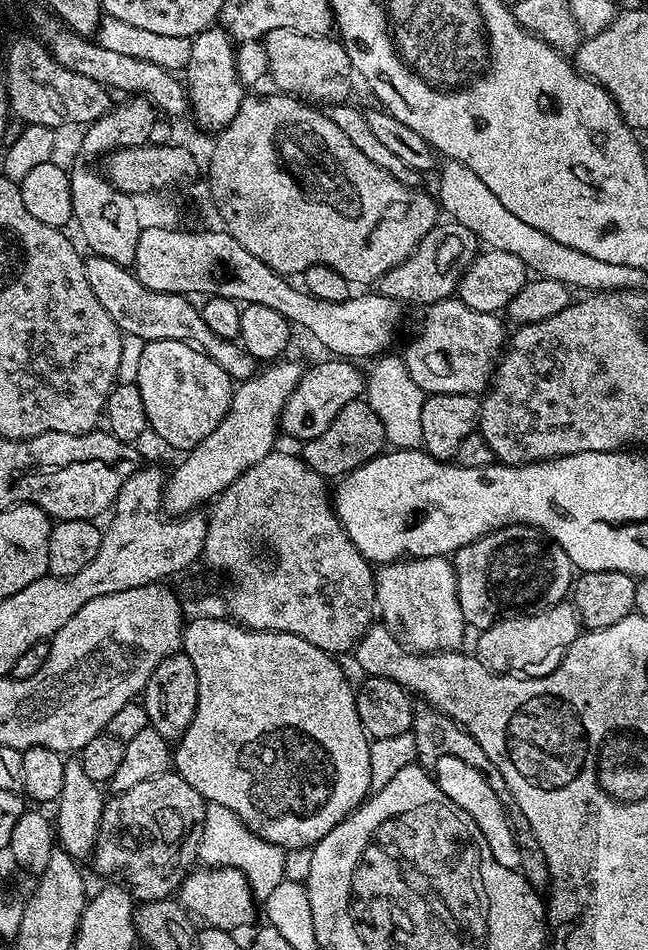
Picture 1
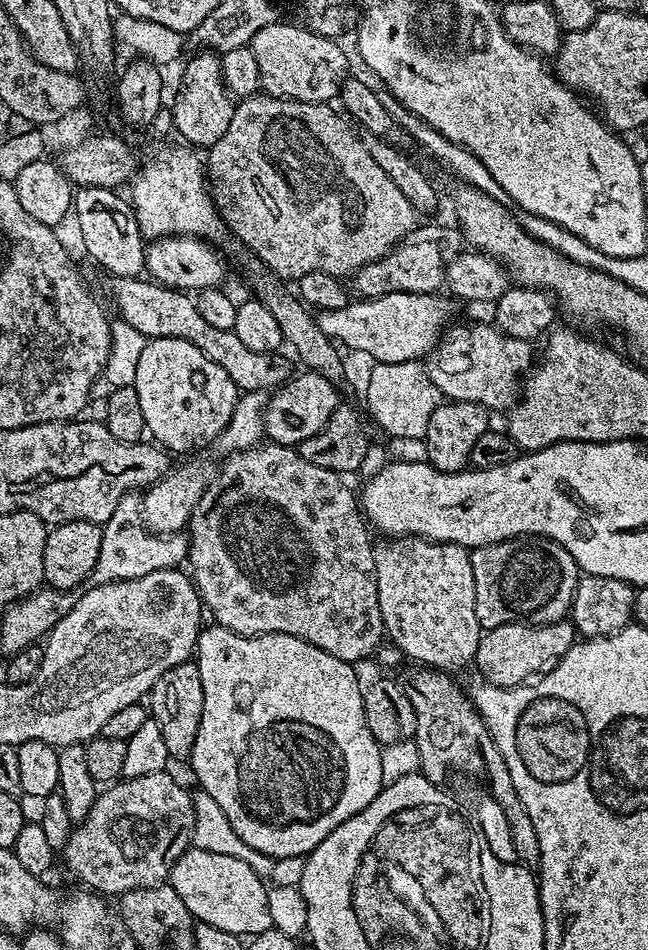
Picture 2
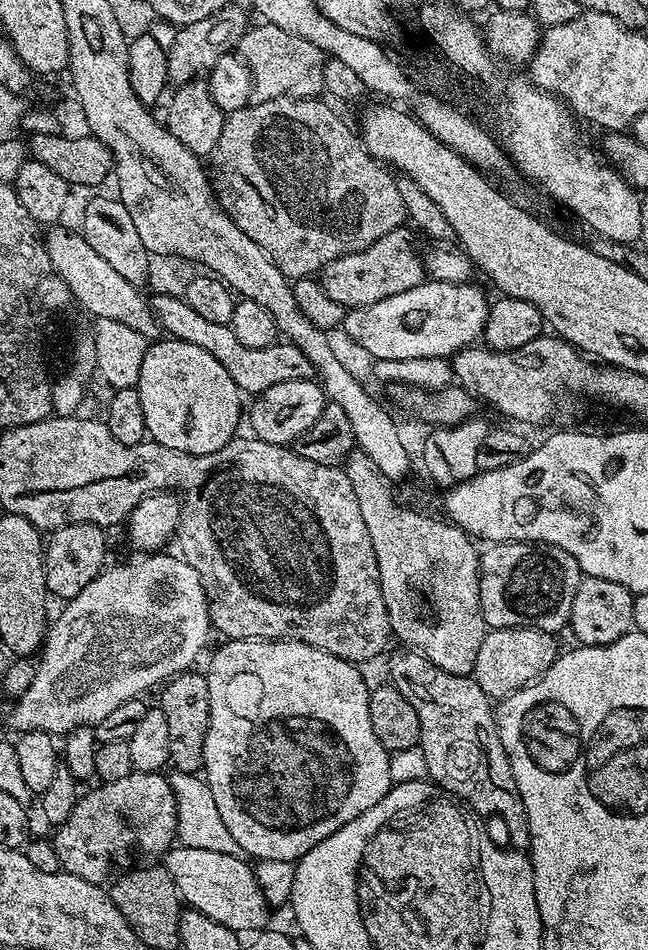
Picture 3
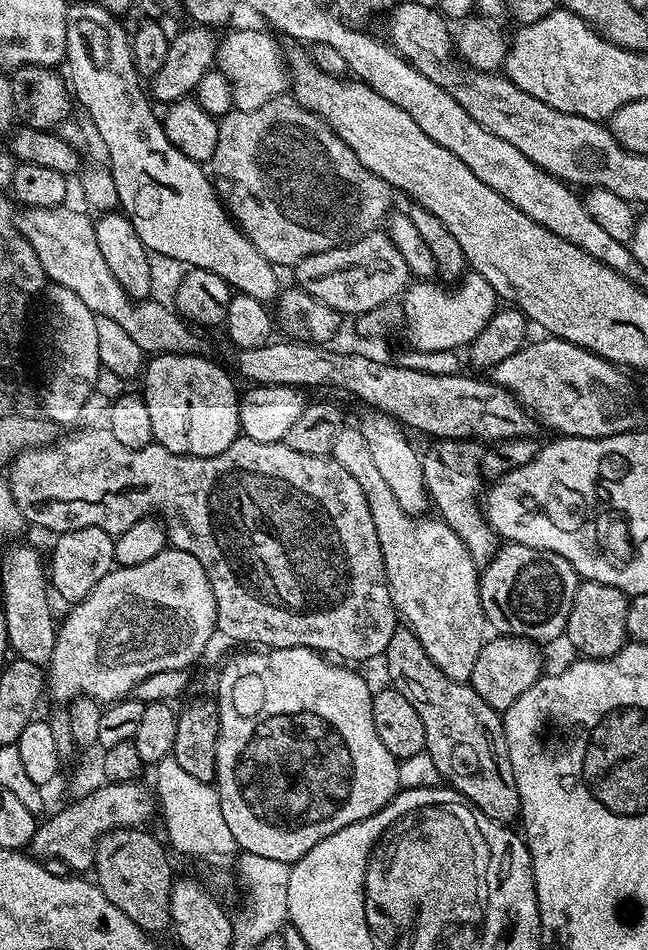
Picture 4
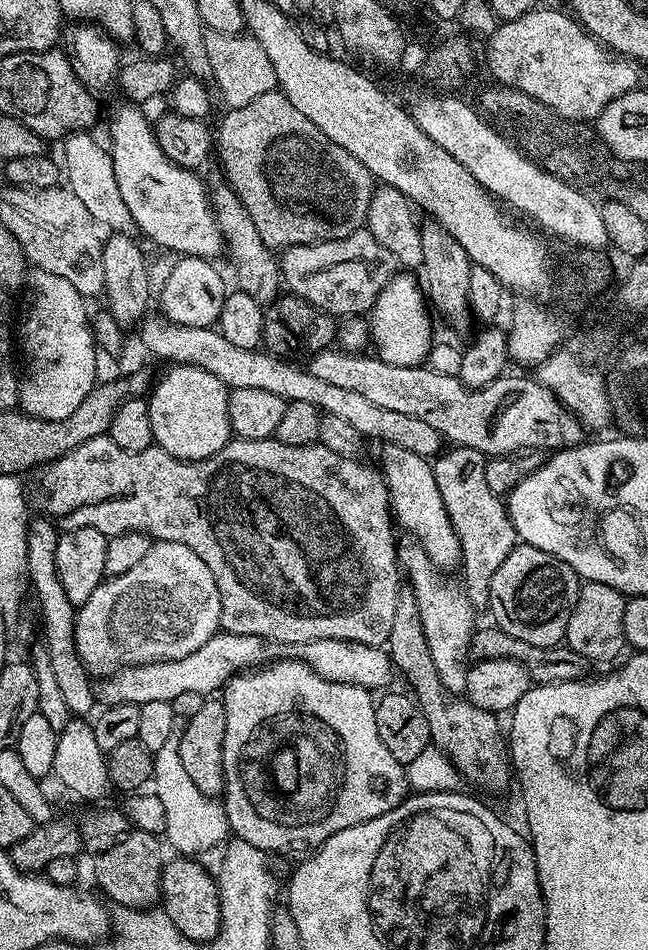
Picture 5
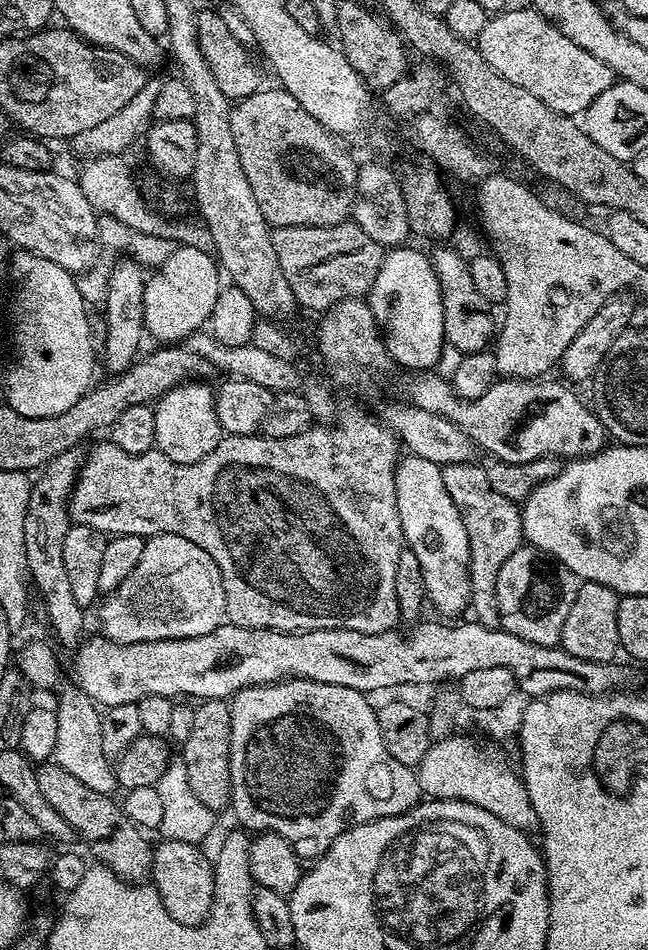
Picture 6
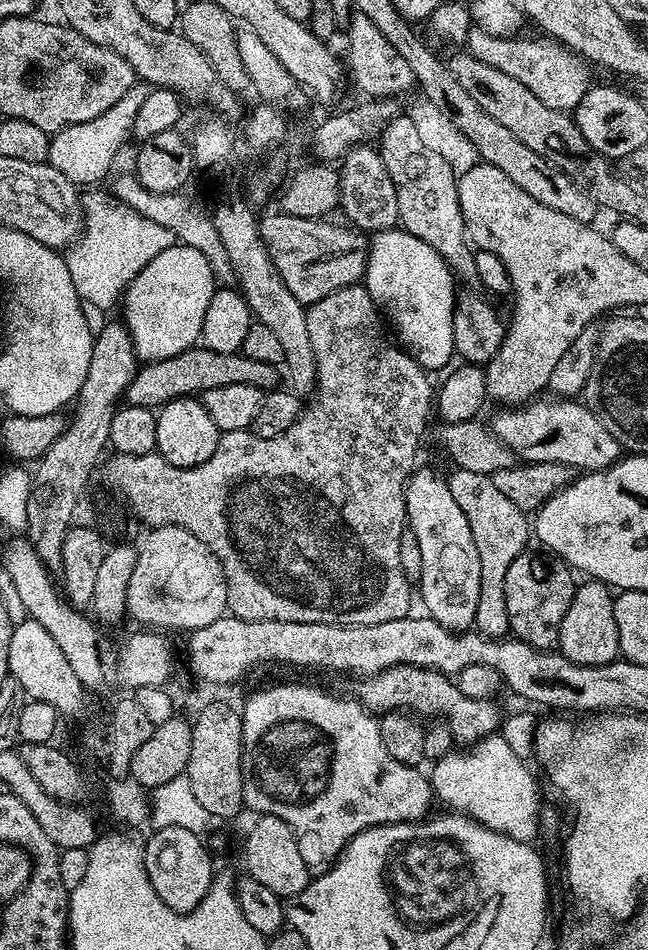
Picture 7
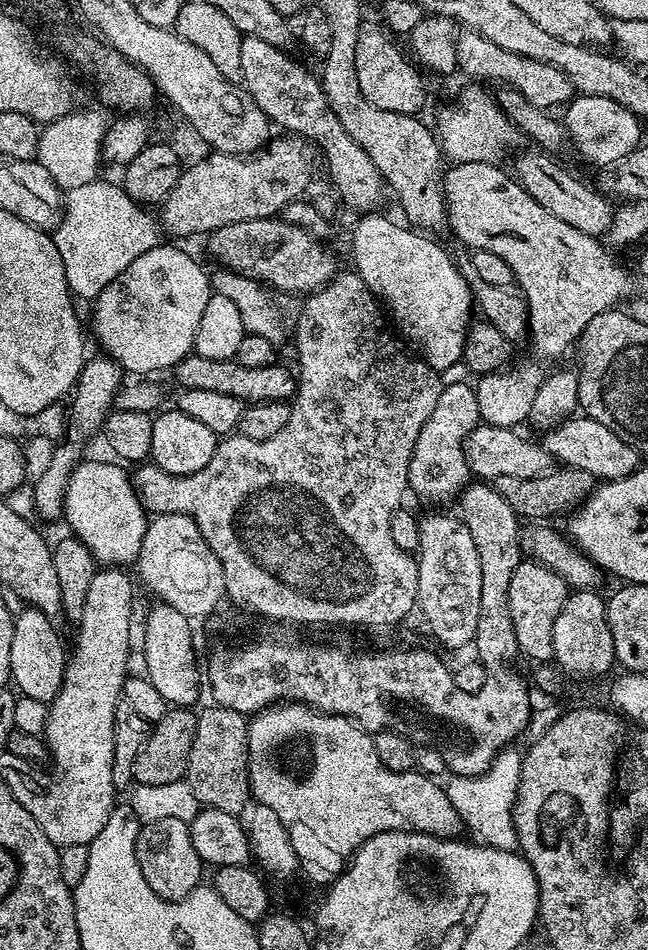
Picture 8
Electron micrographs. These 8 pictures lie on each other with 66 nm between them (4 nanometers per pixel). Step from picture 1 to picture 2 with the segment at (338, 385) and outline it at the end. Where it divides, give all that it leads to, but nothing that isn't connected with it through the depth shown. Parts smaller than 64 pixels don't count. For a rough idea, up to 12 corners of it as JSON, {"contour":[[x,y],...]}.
{"contour":[[293,375],[264,405],[271,443],[299,446],[342,403],[333,381]]}

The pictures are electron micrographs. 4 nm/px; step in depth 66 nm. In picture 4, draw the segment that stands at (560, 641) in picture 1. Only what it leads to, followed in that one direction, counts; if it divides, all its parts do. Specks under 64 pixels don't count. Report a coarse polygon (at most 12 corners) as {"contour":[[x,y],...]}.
{"contour":[[493,635],[470,679],[490,706],[507,710],[544,668],[541,645]]}

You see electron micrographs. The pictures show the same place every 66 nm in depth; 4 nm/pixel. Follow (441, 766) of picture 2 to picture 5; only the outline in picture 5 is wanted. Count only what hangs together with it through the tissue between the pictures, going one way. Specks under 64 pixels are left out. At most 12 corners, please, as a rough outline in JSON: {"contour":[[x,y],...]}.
{"contour":[[408,586],[386,651],[467,783],[514,773],[497,713],[442,686]]}

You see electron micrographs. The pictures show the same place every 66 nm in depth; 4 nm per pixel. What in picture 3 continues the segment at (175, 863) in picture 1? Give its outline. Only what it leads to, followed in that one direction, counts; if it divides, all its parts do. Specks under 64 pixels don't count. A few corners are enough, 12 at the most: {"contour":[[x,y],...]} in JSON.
{"contour":[[134,770],[77,799],[50,841],[103,885],[177,839],[169,777]]}

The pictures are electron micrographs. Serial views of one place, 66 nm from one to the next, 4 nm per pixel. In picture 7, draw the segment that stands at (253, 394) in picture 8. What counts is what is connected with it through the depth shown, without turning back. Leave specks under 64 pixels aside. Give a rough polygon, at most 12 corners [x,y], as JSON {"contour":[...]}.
{"contour":[[193,346],[137,367],[130,406],[159,410],[218,386],[272,390],[281,369]]}

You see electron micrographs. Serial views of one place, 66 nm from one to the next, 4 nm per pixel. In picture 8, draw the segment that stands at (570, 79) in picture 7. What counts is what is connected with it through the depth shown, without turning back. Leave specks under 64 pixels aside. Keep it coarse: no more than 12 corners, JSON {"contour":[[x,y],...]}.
{"contour":[[456,37],[459,71],[497,80],[548,110],[567,105],[572,83],[554,66],[494,46]]}

